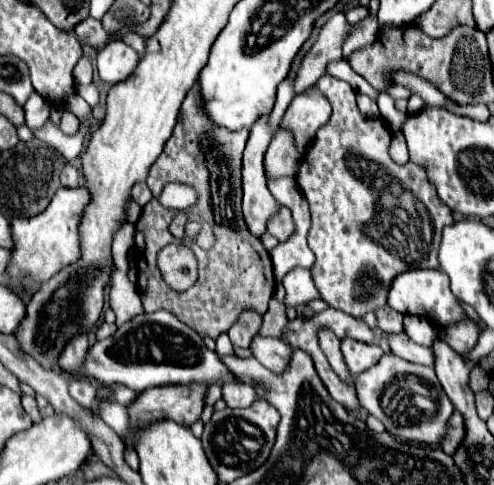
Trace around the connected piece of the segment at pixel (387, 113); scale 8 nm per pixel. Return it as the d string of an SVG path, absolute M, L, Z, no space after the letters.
M379 93L377 95L377 107L379 107L379 111L381 111L381 117L391 125L391 131L393 133L399 133L399 127L401 127L401 123L405 121L405 113L399 113L397 109L395 109L395 101L391 99L391 95L387 95L387 93Z

